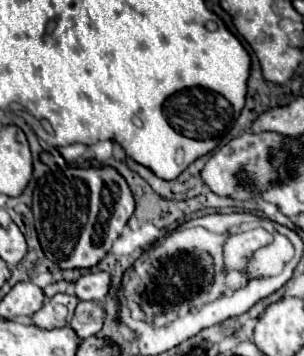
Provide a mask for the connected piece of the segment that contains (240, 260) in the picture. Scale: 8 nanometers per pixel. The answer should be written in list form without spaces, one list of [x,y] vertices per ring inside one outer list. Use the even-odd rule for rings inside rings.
[[[264,228],[230,233],[223,248],[224,267],[227,272],[239,270],[244,272],[248,268],[250,258],[256,250],[272,242],[272,234]]]

